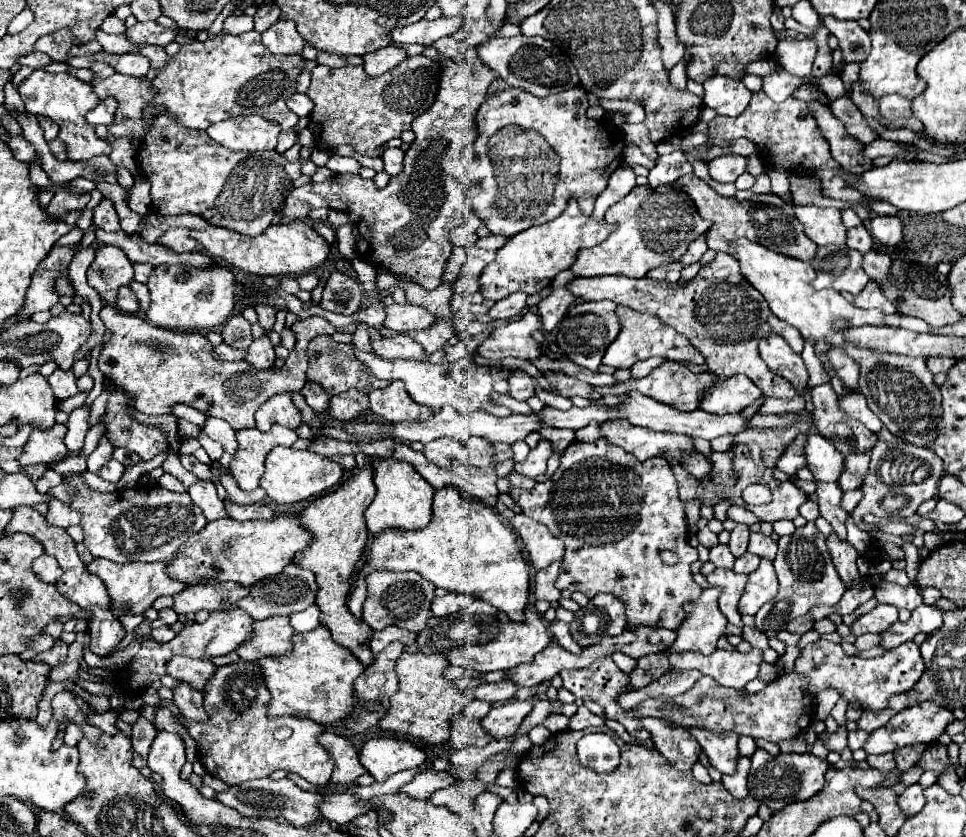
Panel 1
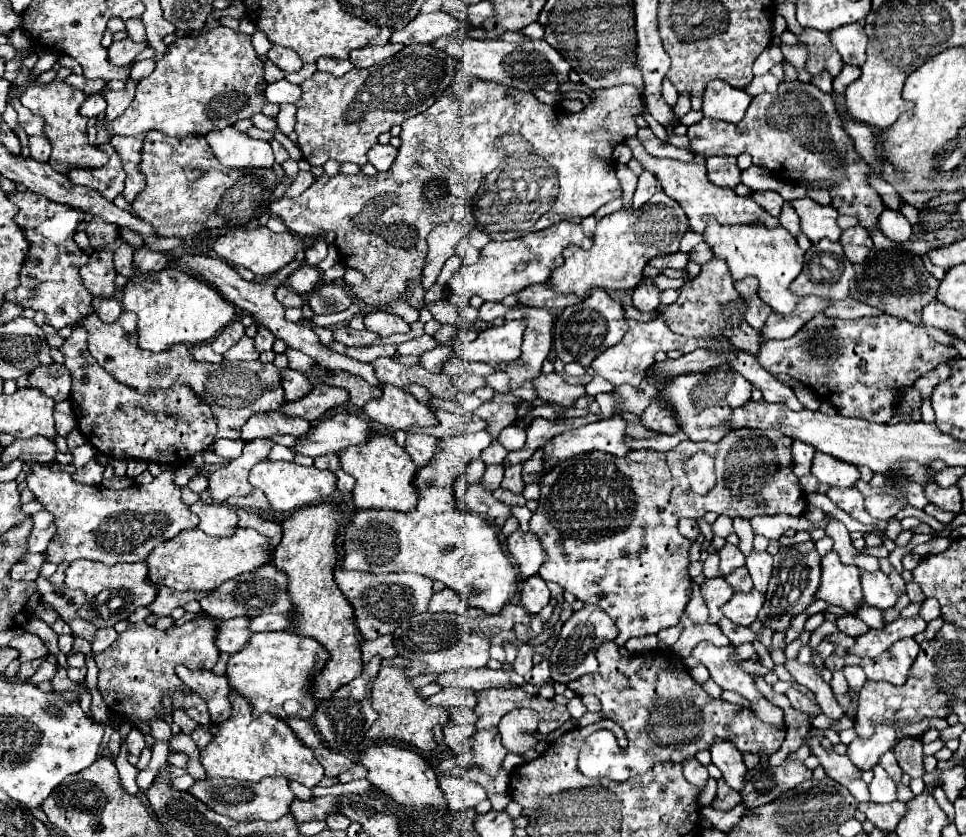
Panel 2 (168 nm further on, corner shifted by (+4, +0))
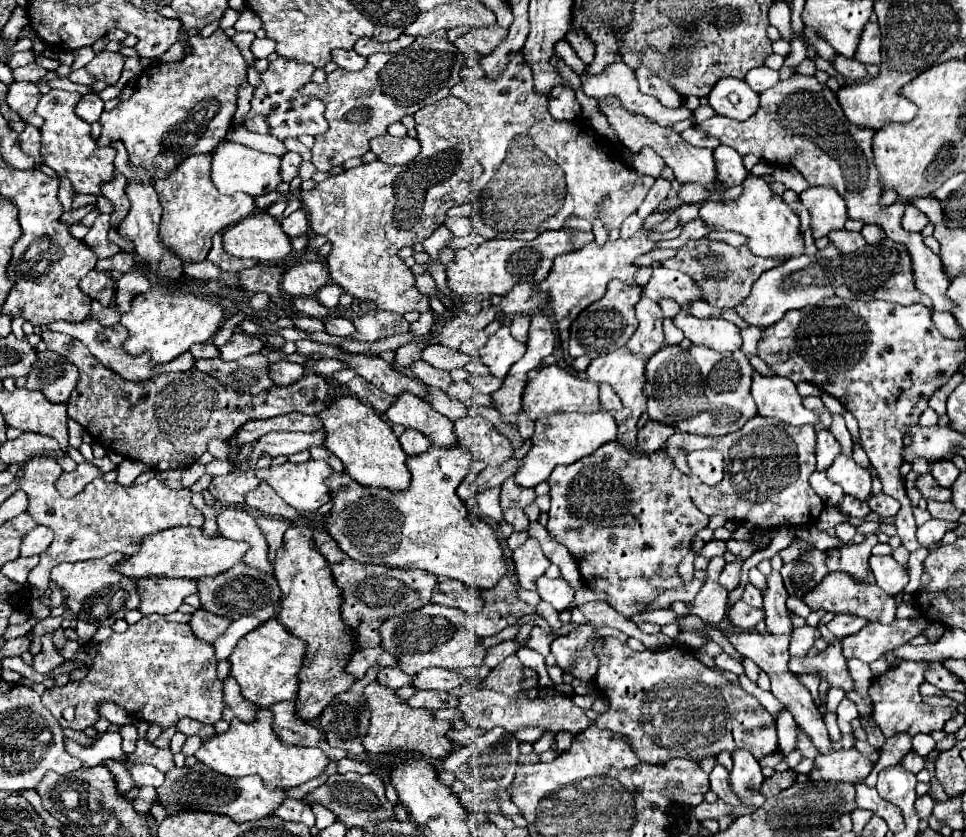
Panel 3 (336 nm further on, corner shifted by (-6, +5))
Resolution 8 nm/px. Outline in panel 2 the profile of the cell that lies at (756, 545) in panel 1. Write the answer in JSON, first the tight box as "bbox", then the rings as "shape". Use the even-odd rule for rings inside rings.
{"bbox":[746,551,772,593],"shape":[[[752,551],[752,555],[746,557],[746,567],[754,581],[754,589],[758,589],[760,593],[766,593],[768,581],[772,577],[772,555],[768,555],[766,551],[764,553]]]}

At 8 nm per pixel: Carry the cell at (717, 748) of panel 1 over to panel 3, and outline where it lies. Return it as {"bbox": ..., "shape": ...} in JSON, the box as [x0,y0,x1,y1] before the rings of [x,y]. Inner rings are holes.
{"bbox":[728,748,764,798],"shape":[[[738,748],[736,752],[732,752],[732,760],[734,760],[734,768],[730,772],[728,782],[734,794],[738,798],[756,794],[760,790],[760,784],[764,782],[764,776],[756,758],[750,752],[744,752],[742,748]]]}

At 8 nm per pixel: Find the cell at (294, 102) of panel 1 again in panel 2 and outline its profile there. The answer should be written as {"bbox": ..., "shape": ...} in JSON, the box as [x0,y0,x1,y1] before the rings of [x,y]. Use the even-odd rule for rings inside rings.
{"bbox":[266,79,300,103],"shape":[[[280,79],[266,87],[266,99],[270,103],[294,103],[300,95],[300,85]]]}

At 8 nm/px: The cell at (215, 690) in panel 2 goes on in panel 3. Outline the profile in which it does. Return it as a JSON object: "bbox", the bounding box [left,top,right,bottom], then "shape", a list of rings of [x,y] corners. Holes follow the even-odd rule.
{"bbox":[222,676,258,722],"shape":[[[228,676],[224,680],[224,714],[222,714],[222,718],[226,722],[230,722],[232,718],[238,718],[242,722],[252,722],[256,710],[258,710],[256,704],[244,700],[244,696],[240,694],[240,686],[236,684],[236,680],[232,680],[232,676]]]}

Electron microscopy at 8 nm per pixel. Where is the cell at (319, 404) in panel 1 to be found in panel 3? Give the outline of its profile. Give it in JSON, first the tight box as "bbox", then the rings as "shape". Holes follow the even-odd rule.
{"bbox":[270,360,304,386],"shape":[[[286,360],[270,364],[270,378],[278,386],[294,384],[296,380],[300,380],[300,376],[304,376],[304,366],[302,364],[294,364],[294,362],[286,362]]]}

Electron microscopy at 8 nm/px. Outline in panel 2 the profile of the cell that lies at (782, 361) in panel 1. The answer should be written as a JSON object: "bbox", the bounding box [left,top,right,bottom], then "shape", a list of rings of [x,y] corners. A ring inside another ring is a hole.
{"bbox":[722,321,764,355],"shape":[[[740,321],[738,327],[726,327],[722,333],[724,333],[724,337],[730,339],[738,349],[744,349],[744,351],[748,351],[748,353],[752,353],[752,355],[758,353],[758,345],[762,345],[762,341],[764,341],[764,339],[760,337],[760,333],[758,333],[756,329],[752,329],[746,321]]]}

